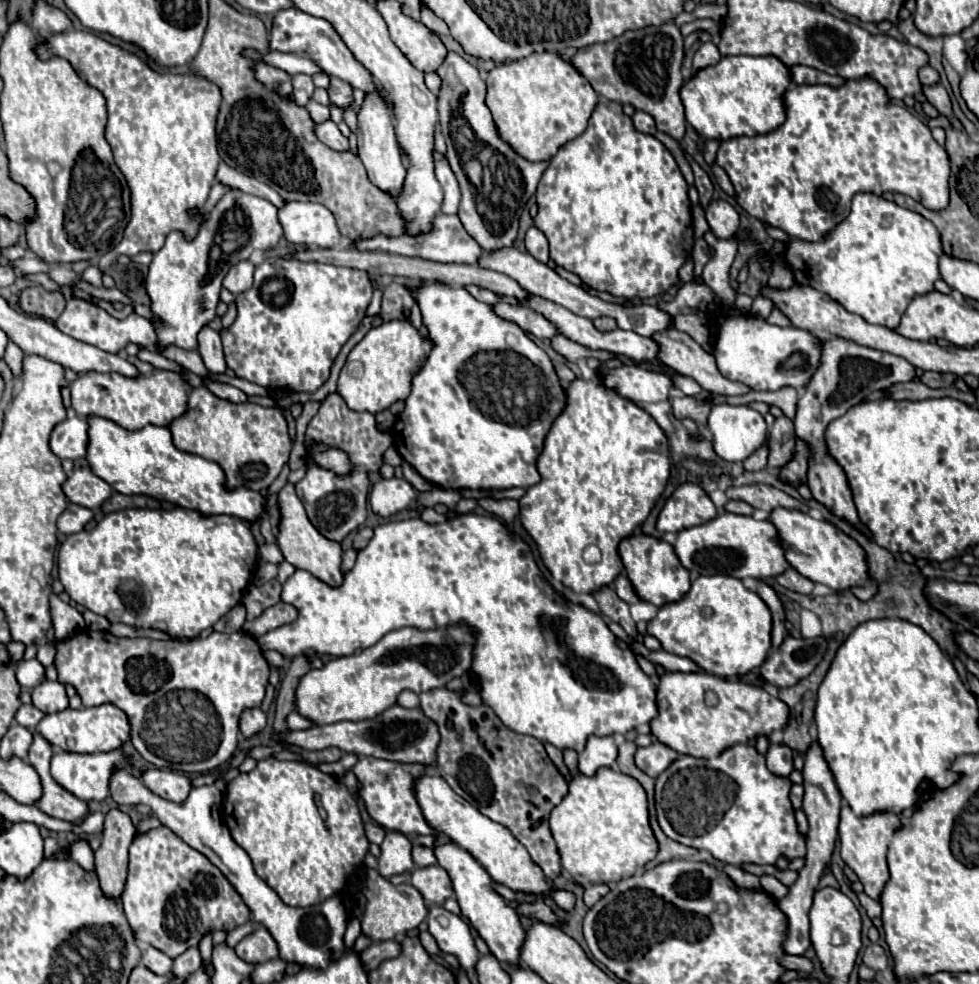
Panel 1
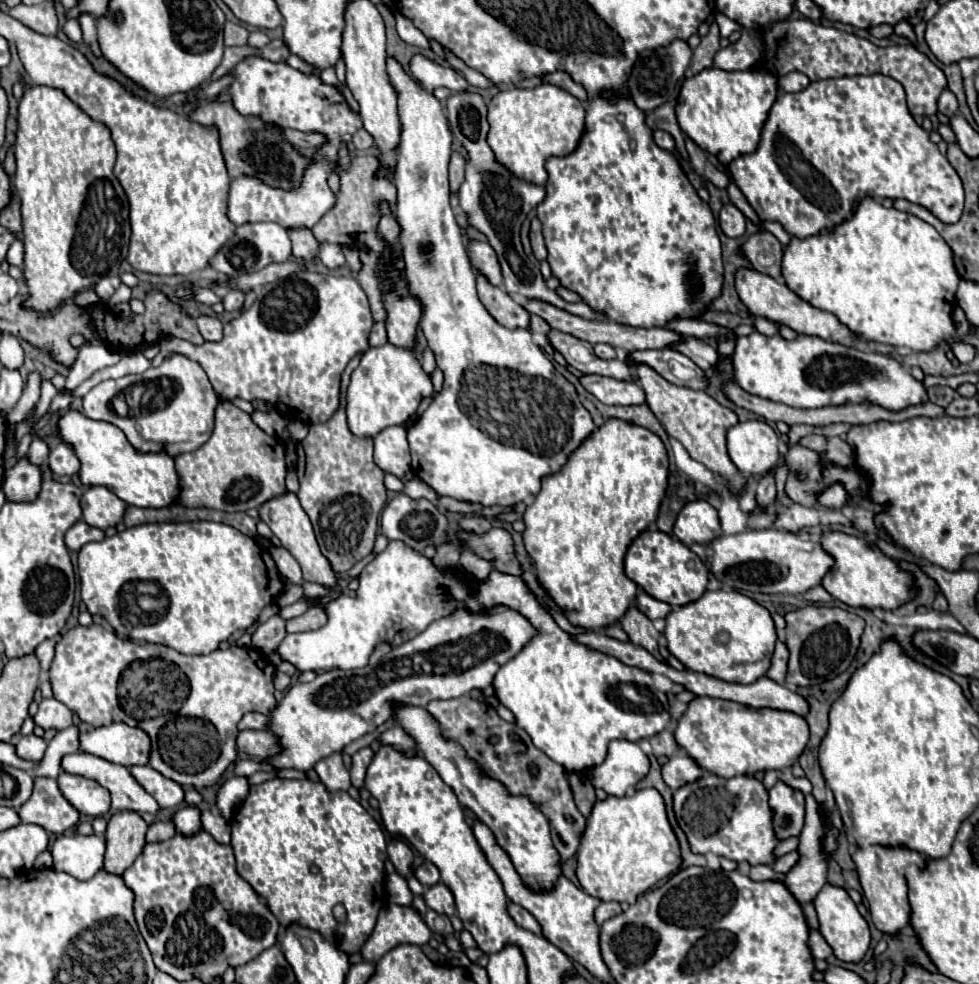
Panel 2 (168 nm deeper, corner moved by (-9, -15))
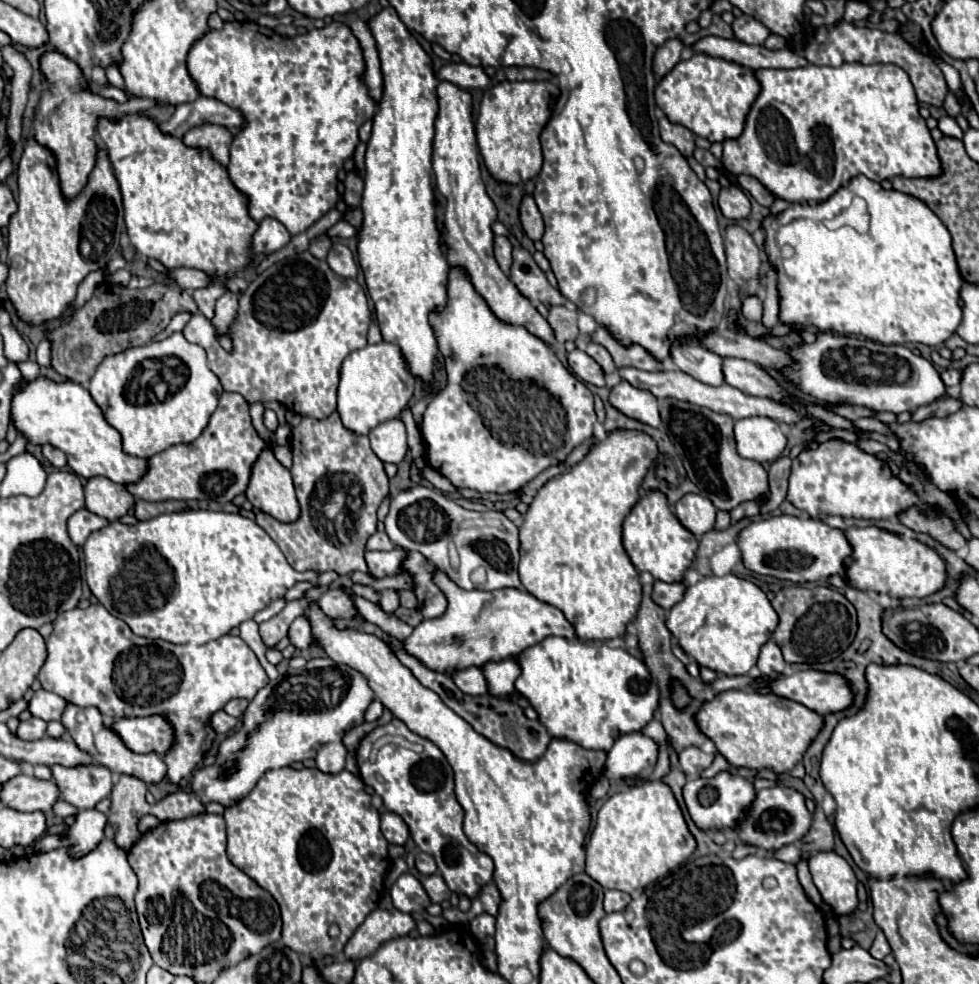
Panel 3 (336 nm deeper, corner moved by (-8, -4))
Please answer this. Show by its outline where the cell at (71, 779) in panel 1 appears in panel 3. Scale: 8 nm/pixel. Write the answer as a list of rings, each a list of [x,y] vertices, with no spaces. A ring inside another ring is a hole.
[[[54,765],[52,777],[62,793],[62,799],[78,809],[92,809],[98,801],[110,797],[112,791],[112,773],[102,765]]]

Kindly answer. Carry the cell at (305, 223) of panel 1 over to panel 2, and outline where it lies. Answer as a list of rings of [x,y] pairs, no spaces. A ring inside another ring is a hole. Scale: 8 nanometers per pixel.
[[[321,242],[319,260],[321,260],[329,270],[335,270],[335,268],[345,266],[345,256],[343,256],[339,244],[327,244],[327,242]]]

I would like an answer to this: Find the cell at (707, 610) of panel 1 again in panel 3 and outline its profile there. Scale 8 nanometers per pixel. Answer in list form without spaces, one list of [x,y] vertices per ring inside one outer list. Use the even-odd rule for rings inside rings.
[[[736,575],[724,577],[704,577],[696,585],[690,585],[684,593],[684,599],[678,601],[666,619],[666,627],[678,639],[686,655],[694,657],[700,665],[722,673],[722,675],[746,675],[758,661],[760,647],[772,637],[772,631],[778,625],[778,615],[772,609],[768,597],[754,583],[740,579]]]

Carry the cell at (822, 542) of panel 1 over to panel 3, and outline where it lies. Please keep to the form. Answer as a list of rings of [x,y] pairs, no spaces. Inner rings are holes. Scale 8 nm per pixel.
[[[850,527],[844,535],[852,547],[852,555],[846,565],[846,579],[860,591],[884,593],[892,599],[910,597],[922,599],[944,587],[946,563],[930,547],[910,537],[900,537],[878,527]]]

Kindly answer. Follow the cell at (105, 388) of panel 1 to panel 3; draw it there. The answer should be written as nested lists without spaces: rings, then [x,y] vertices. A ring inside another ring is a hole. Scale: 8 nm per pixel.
[[[174,333],[164,341],[144,347],[132,347],[118,355],[106,357],[98,365],[94,377],[90,379],[88,391],[94,403],[102,409],[106,421],[122,435],[124,451],[136,457],[152,457],[172,445],[192,443],[202,435],[212,413],[218,407],[222,385],[206,365],[206,351],[200,345],[188,343],[182,333]],[[162,357],[176,357],[180,359],[180,363],[186,363],[186,375],[182,375],[184,381],[180,381],[178,387],[168,389],[164,399],[158,399],[154,393],[146,391],[144,401],[130,403],[126,397],[126,385],[130,383],[136,367],[144,359],[162,359]]]

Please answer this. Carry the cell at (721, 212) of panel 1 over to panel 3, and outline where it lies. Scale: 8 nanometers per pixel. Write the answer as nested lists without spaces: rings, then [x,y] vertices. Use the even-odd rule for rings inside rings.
[[[738,185],[724,187],[724,189],[720,191],[718,205],[720,205],[722,215],[724,215],[726,219],[730,219],[730,221],[744,219],[744,217],[748,217],[748,213],[750,213],[750,201],[748,201],[748,197],[742,193],[742,189],[740,189]]]

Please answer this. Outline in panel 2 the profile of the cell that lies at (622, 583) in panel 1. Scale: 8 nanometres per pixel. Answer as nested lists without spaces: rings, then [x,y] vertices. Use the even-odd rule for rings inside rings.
[[[641,592],[637,596],[637,602],[639,602],[639,608],[643,608],[643,614],[651,620],[657,620],[657,618],[665,618],[669,612],[671,612],[671,606],[667,602],[661,602],[645,592]]]

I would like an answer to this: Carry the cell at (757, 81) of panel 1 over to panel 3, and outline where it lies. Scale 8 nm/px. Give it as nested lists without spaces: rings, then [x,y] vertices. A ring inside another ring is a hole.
[[[694,53],[690,59],[680,61],[658,85],[656,103],[672,123],[688,127],[698,137],[708,141],[726,141],[742,135],[746,113],[760,93],[760,83],[752,69],[734,65],[732,61]]]

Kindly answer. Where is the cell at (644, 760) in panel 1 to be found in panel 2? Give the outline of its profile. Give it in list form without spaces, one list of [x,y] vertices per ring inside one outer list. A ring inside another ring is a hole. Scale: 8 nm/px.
[[[677,752],[675,756],[671,756],[669,762],[663,764],[661,772],[663,772],[663,780],[673,790],[681,788],[683,784],[695,782],[703,776],[703,768],[687,752]]]

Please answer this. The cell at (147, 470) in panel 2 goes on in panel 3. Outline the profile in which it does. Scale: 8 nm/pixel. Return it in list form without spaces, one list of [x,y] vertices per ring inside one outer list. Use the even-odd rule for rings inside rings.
[[[38,377],[36,381],[28,383],[26,387],[18,387],[16,395],[12,397],[12,421],[16,425],[16,429],[20,433],[24,433],[24,437],[30,441],[30,443],[50,443],[58,449],[62,449],[68,457],[68,465],[70,469],[80,475],[80,477],[96,477],[96,475],[102,475],[102,477],[108,477],[110,481],[114,483],[120,483],[120,485],[130,485],[130,483],[138,483],[144,475],[146,475],[146,461],[144,457],[134,457],[134,455],[128,455],[124,453],[122,449],[122,437],[120,433],[106,421],[102,409],[92,401],[90,393],[80,387],[78,383],[72,383],[72,381],[66,381],[66,383],[54,383],[54,381],[48,381],[44,377]]]

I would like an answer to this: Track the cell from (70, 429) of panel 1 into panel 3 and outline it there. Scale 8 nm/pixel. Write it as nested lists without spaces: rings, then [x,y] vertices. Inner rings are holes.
[[[44,445],[44,447],[42,447],[42,455],[44,455],[54,467],[58,467],[58,469],[66,465],[66,455],[64,455],[60,449],[52,447],[52,445]]]

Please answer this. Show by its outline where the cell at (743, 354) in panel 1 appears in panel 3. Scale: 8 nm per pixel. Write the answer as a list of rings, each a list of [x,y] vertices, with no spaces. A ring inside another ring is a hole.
[[[820,331],[814,343],[788,347],[786,353],[798,361],[798,369],[786,369],[782,377],[800,393],[824,403],[852,403],[874,411],[902,413],[928,405],[946,393],[934,365],[904,345],[882,345],[864,337]]]

